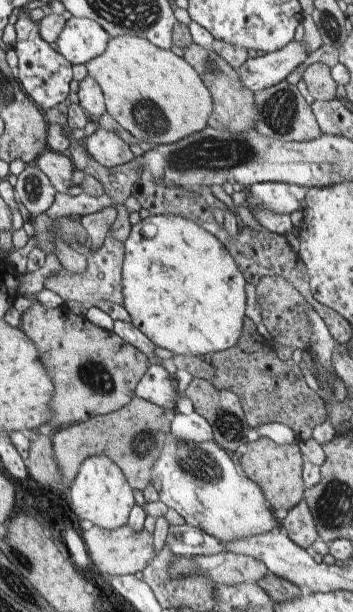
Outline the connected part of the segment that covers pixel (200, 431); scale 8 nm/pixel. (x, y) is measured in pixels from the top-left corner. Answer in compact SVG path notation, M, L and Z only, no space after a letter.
M175 411L175 417L170 421L170 432L175 439L187 443L207 443L214 439L213 427L197 412L185 415Z

